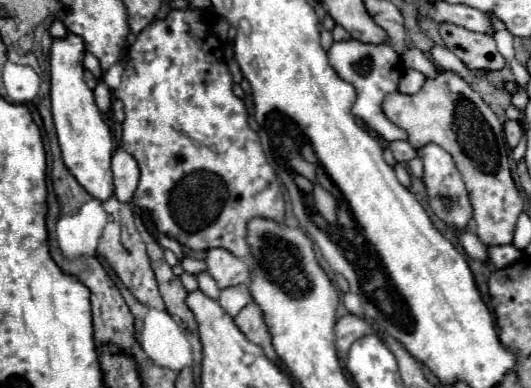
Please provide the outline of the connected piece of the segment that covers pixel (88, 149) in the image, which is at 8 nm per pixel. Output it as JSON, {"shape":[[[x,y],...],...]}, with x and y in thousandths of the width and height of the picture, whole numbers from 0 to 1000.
{"shape":[[[139,85],[121,101],[102,101],[94,126],[94,258],[102,322],[109,343],[109,369],[117,384],[117,410],[143,466],[185,518],[200,518],[215,497],[211,472],[211,348],[203,322],[192,312],[188,286],[177,265],[173,229],[158,214],[158,106]]]}

